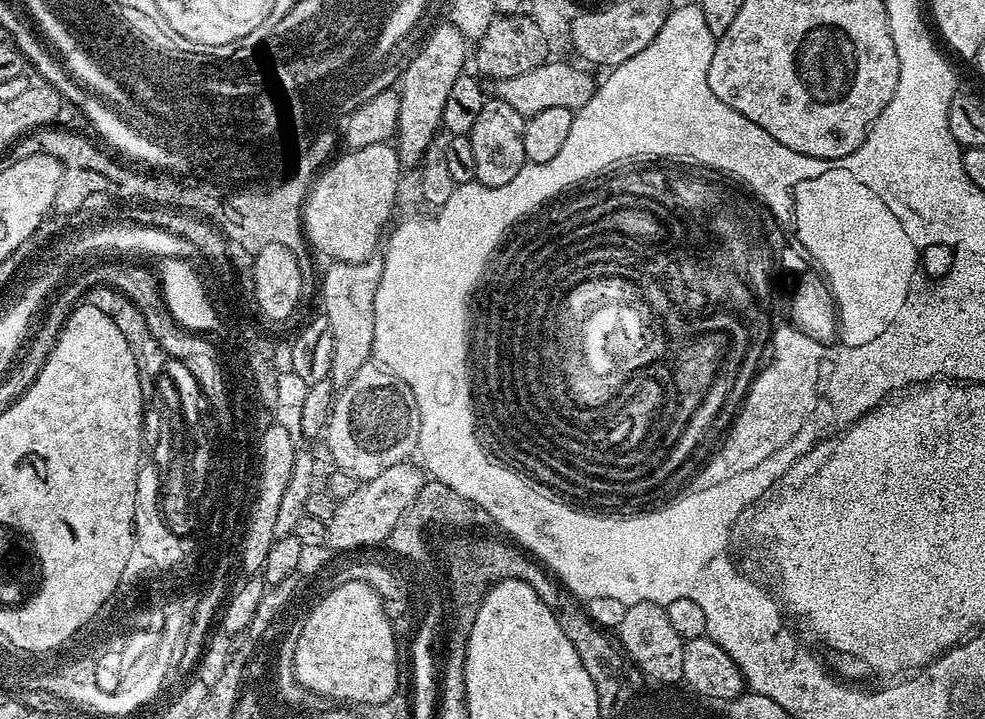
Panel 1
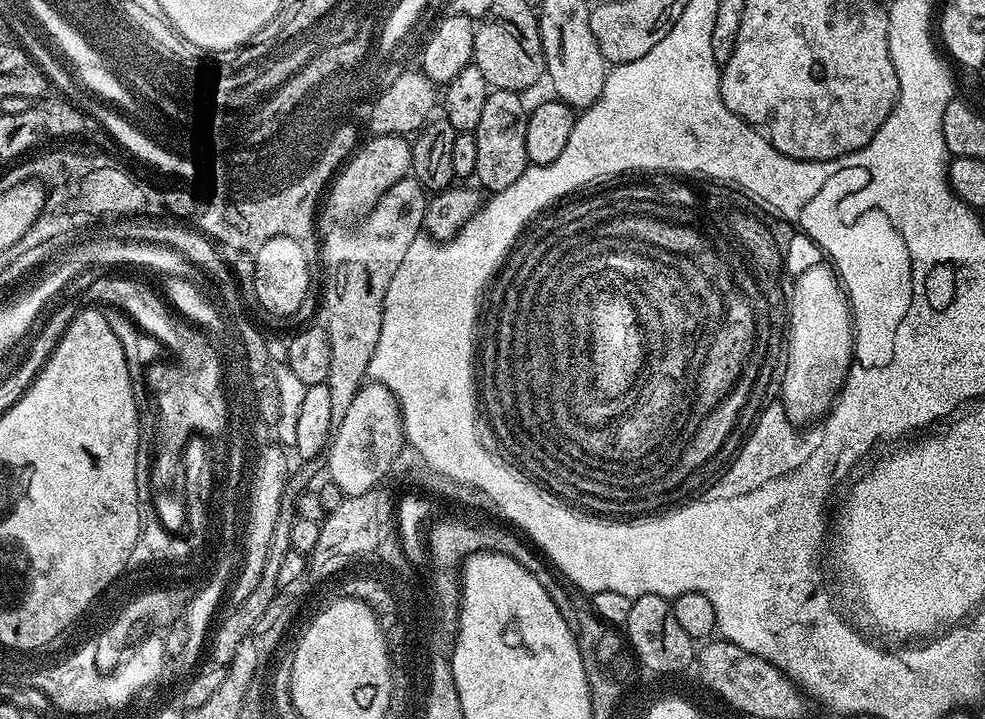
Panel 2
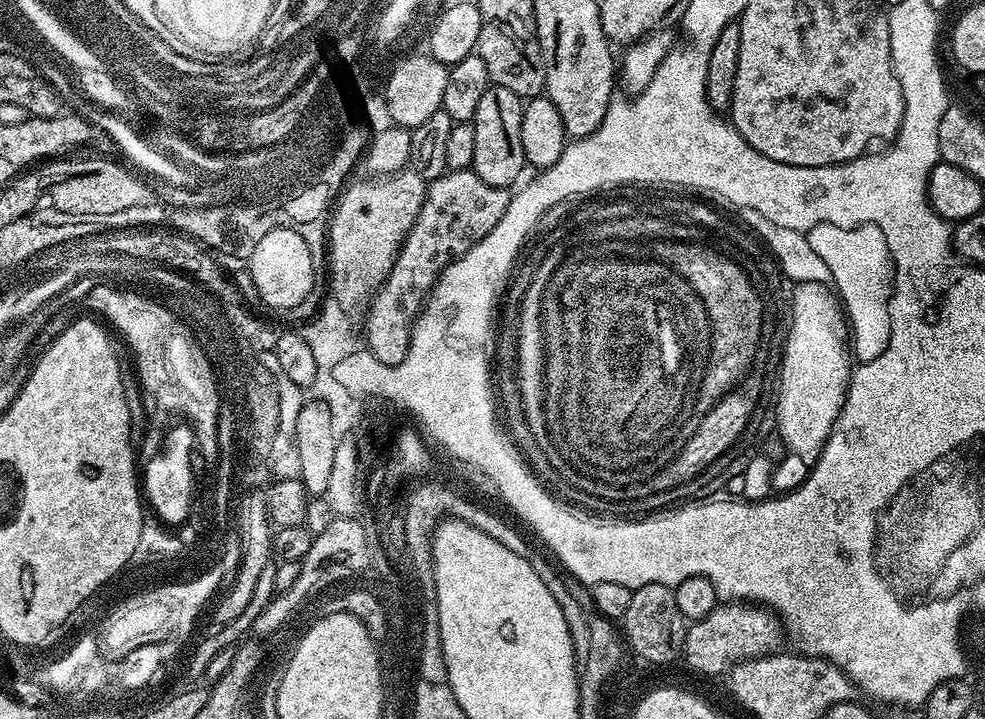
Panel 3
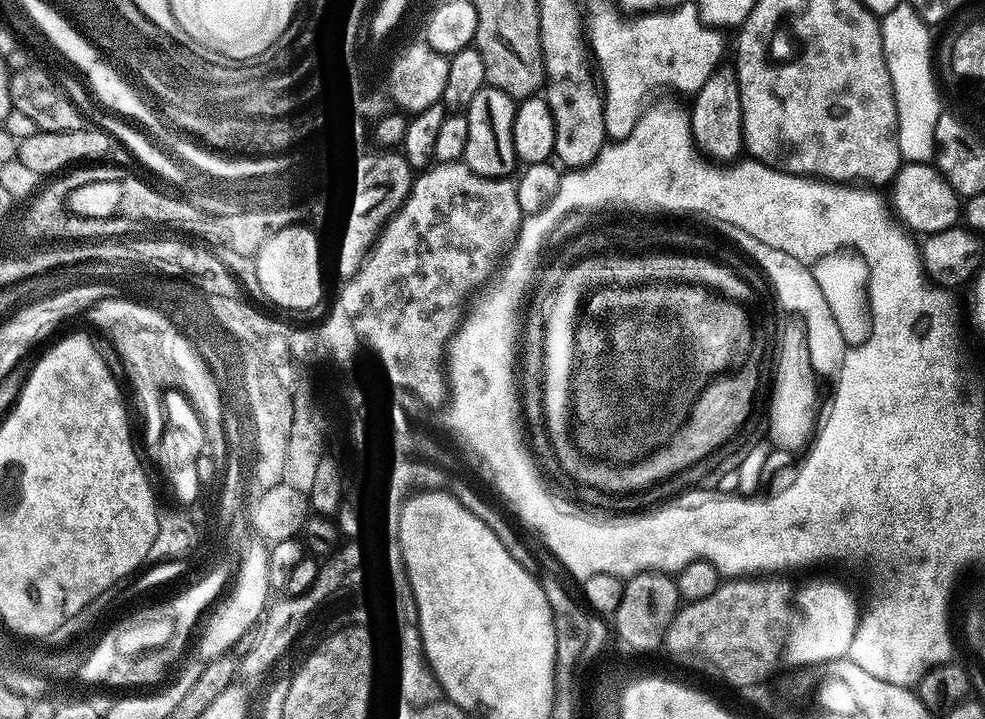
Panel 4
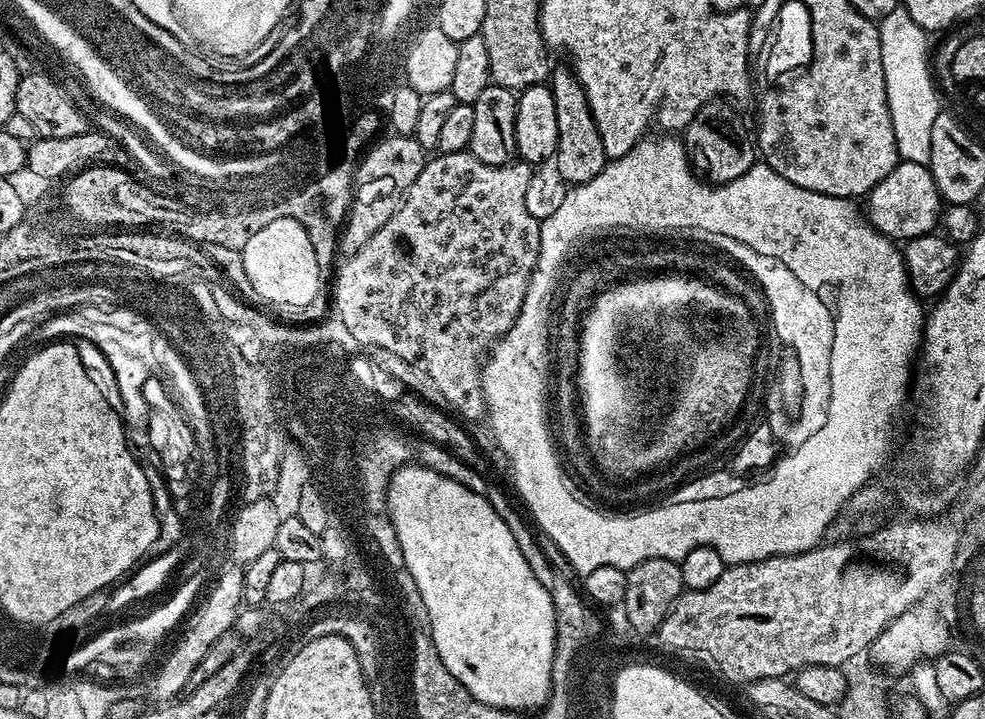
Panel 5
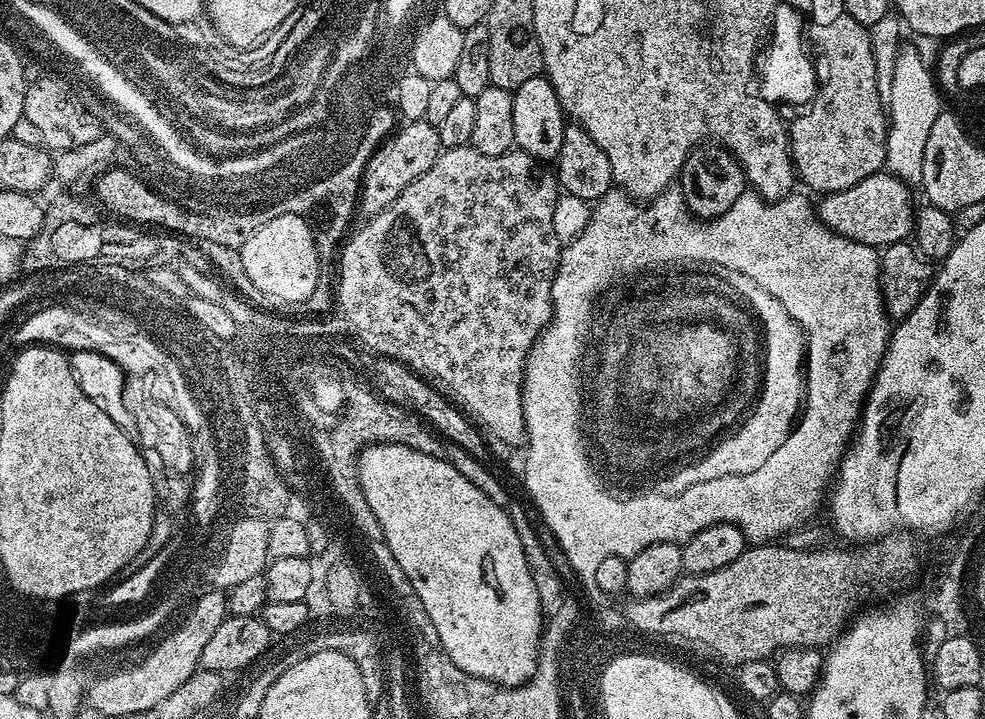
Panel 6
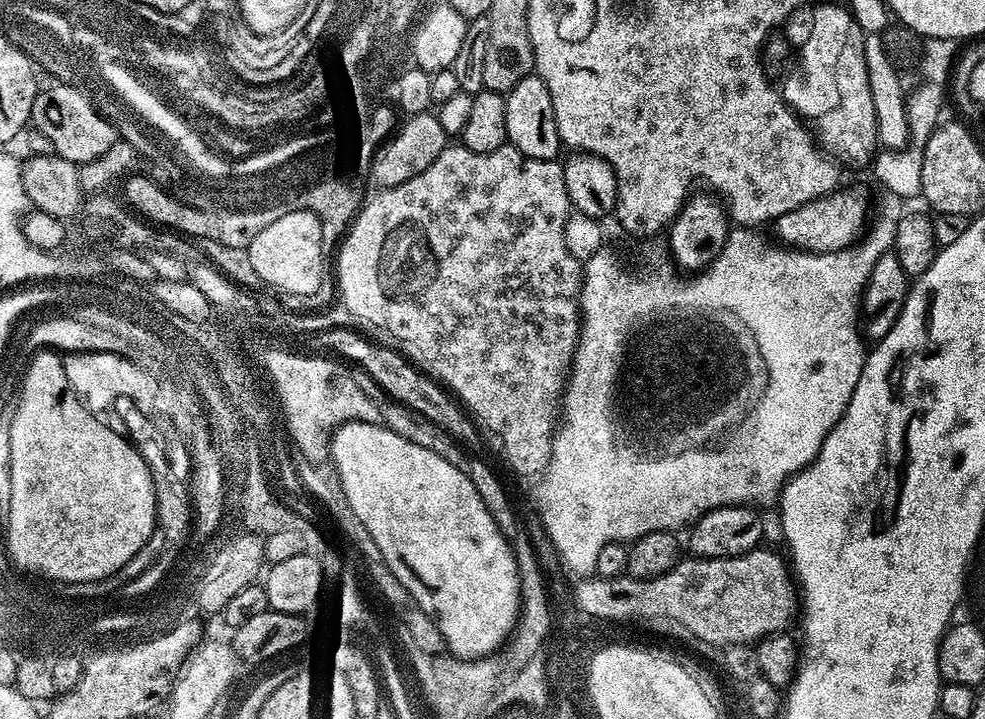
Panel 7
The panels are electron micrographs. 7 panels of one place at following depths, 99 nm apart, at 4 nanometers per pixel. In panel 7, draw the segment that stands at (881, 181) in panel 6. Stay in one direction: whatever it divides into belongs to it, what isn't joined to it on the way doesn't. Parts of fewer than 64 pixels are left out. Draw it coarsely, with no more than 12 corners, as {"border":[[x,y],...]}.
{"border":[[837,190],[774,222],[785,245],[842,252],[865,235],[868,196]]}

